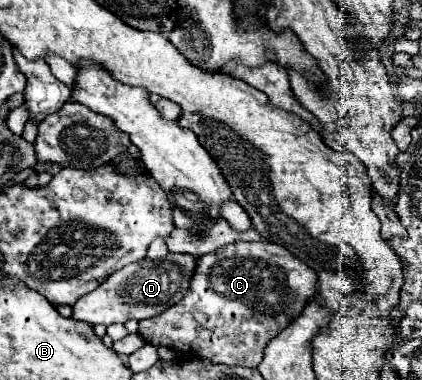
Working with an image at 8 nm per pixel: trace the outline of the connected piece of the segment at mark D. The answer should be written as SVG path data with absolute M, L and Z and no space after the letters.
M169 254L165 260L149 260L143 258L135 264L125 266L123 270L109 276L103 284L99 284L91 294L85 294L75 302L73 318L87 324L115 324L127 322L131 318L145 320L161 314L165 308L177 304L189 288L191 276L195 272L195 256L189 254Z

